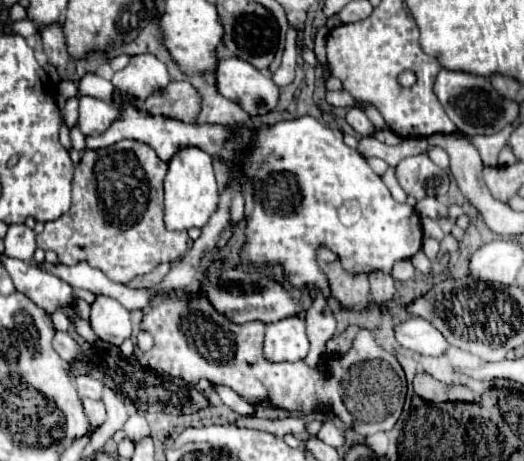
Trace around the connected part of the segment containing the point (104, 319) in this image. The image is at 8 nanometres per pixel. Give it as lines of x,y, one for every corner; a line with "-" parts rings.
97,296
91,304
91,328
103,342
121,346
121,342
131,336
129,310
117,300

